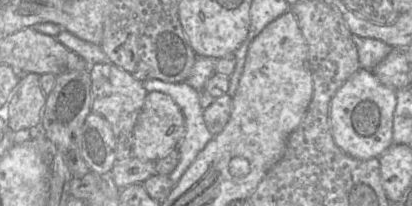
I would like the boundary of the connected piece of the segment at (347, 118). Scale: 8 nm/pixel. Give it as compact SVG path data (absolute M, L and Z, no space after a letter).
M360 68L335 93L329 107L329 123L335 144L351 157L378 158L393 143L395 90L383 85L372 70Z

